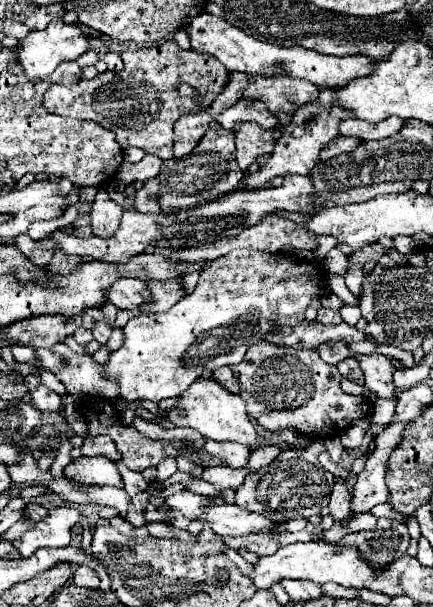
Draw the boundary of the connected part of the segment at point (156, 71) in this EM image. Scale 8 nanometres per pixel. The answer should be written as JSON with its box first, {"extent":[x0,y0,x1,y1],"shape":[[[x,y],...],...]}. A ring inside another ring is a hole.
{"extent":[45,39,229,159],"shape":[[[173,39],[157,47],[123,51],[121,59],[125,63],[121,73],[105,71],[95,79],[81,79],[73,89],[59,91],[59,85],[53,85],[45,93],[45,107],[61,117],[91,119],[105,125],[105,129],[113,129],[123,149],[139,147],[161,159],[171,159],[175,121],[181,115],[209,109],[229,83],[229,71],[207,53],[181,51]],[[181,83],[191,85],[197,97],[183,97],[177,89]]]}

